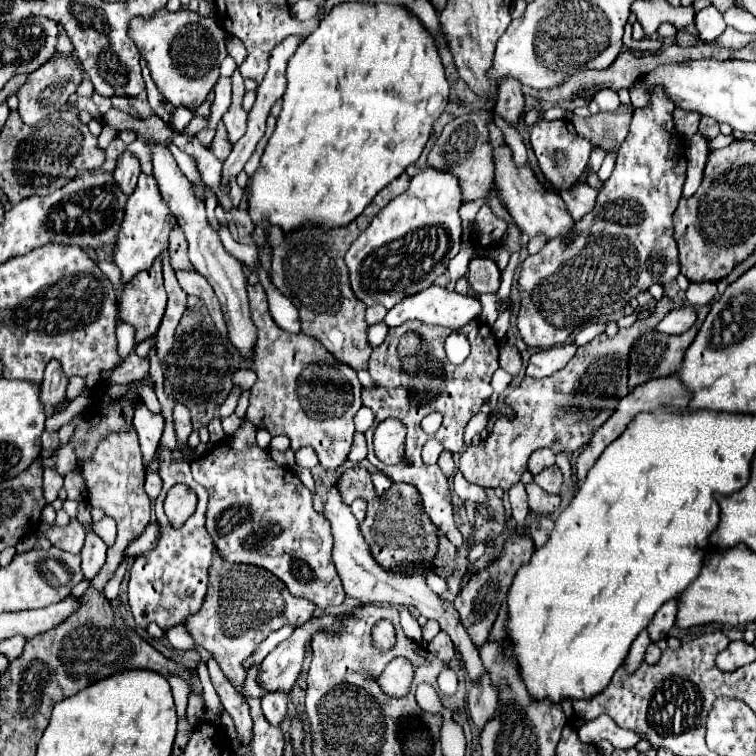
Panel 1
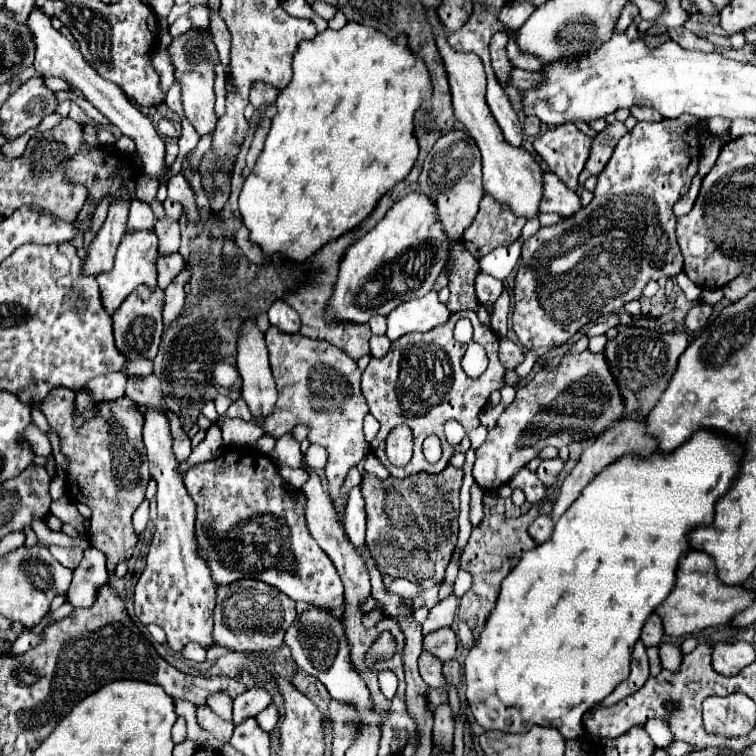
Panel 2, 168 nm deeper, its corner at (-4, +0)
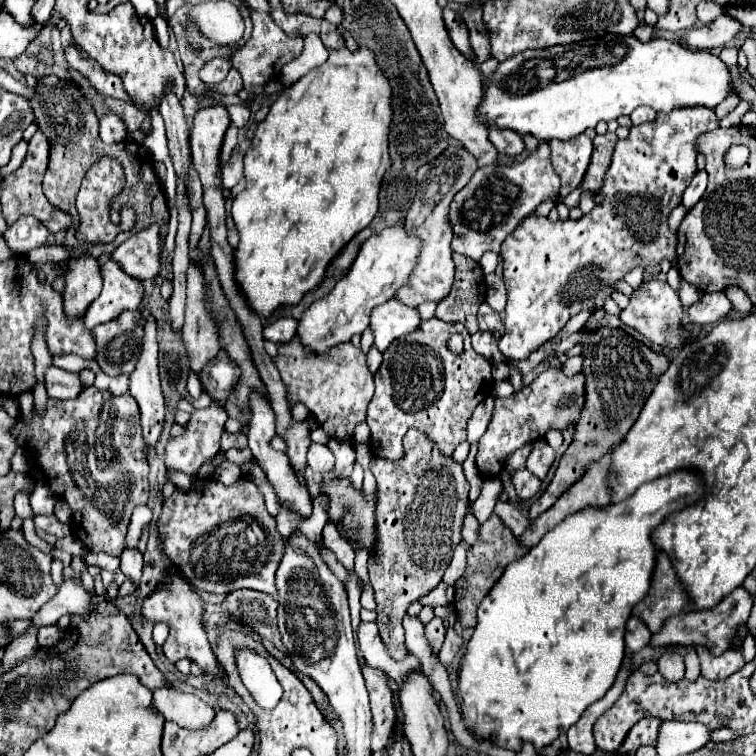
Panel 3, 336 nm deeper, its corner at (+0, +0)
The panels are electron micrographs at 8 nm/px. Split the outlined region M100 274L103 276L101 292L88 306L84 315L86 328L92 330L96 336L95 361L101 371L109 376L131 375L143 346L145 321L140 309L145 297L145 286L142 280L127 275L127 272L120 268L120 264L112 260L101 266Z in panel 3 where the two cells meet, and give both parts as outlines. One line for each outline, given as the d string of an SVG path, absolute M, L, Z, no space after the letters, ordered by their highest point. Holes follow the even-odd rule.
M105 262L100 274L103 276L101 292L84 315L84 323L89 330L115 319L123 311L140 311L145 297L142 280L127 275L119 263Z
M123 311L115 319L92 329L94 336L96 336L95 361L101 371L109 376L131 375L139 361L143 346L144 323L141 311Z

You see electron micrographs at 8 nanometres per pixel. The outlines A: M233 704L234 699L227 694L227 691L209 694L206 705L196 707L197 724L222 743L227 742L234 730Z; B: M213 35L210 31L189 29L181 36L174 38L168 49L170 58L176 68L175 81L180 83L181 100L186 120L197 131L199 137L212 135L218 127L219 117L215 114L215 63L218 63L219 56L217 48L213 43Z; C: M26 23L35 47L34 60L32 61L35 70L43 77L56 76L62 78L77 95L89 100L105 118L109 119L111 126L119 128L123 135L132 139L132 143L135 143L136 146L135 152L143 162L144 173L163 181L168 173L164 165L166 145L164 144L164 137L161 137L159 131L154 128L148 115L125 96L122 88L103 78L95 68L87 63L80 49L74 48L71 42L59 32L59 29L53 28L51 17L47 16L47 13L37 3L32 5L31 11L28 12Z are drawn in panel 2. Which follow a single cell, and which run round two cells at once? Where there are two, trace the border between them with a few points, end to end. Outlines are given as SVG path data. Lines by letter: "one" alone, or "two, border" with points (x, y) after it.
A: two, border (205, 705), (208, 705), (226, 721), (231, 722)
B: one
C: one

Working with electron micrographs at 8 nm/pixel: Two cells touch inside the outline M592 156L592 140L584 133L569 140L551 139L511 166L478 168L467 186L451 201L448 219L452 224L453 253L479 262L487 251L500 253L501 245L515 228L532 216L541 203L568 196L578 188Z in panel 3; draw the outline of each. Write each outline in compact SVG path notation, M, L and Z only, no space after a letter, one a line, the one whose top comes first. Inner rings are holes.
M584 133L569 140L551 139L550 161L560 178L560 197L568 196L578 188L592 156L592 140Z
M548 143L511 166L507 164L478 168L467 186L451 201L448 219L452 224L453 253L479 262L487 251L500 253L501 245L515 228L532 216L541 203L560 197L560 178L550 161Z

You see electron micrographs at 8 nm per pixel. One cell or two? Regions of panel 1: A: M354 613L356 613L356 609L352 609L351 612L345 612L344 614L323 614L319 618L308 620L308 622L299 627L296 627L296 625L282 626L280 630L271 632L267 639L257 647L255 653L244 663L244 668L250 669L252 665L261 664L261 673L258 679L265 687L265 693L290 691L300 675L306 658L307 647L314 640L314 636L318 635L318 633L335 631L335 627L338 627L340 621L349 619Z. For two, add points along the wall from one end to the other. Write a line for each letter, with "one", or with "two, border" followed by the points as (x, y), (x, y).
A: two, border (296, 627), (288, 637), (281, 641), (259, 662)

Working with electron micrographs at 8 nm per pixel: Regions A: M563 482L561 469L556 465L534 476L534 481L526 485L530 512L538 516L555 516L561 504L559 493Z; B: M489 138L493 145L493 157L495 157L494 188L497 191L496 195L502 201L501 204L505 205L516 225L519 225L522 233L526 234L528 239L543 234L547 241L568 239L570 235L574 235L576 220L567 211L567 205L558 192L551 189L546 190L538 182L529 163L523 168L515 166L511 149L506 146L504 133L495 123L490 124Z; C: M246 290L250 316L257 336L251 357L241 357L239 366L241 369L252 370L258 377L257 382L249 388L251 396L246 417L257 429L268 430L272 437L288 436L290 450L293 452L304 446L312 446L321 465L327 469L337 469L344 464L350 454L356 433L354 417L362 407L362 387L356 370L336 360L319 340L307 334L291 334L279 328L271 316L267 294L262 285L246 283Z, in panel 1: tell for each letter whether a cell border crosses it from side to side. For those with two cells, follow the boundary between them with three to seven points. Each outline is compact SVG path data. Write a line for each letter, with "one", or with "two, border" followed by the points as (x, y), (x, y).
A: two, border (534, 480), (544, 491), (558, 495)
B: one
C: one

